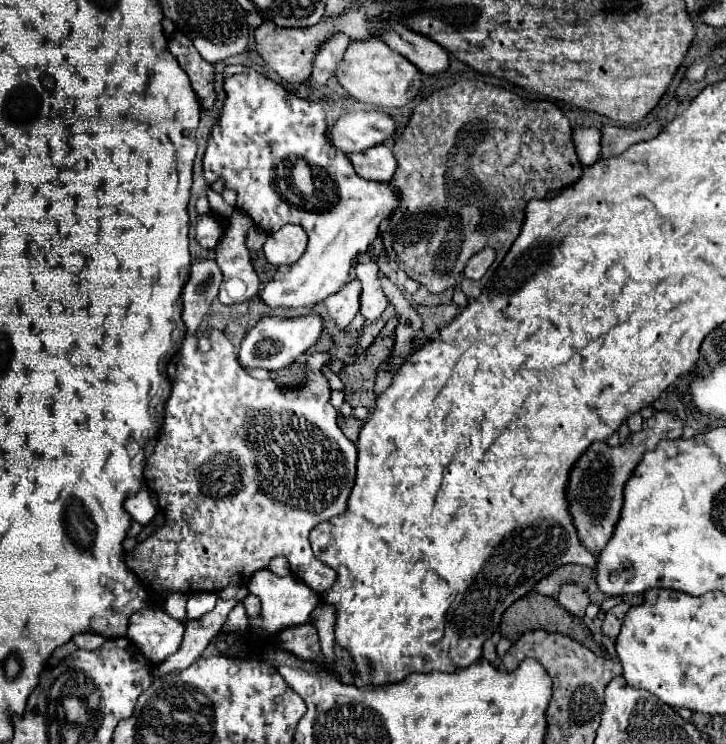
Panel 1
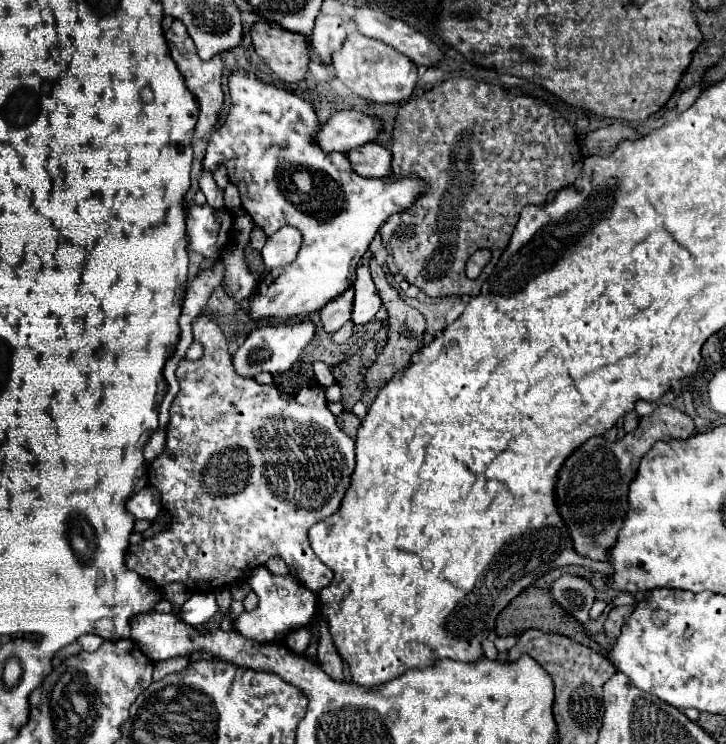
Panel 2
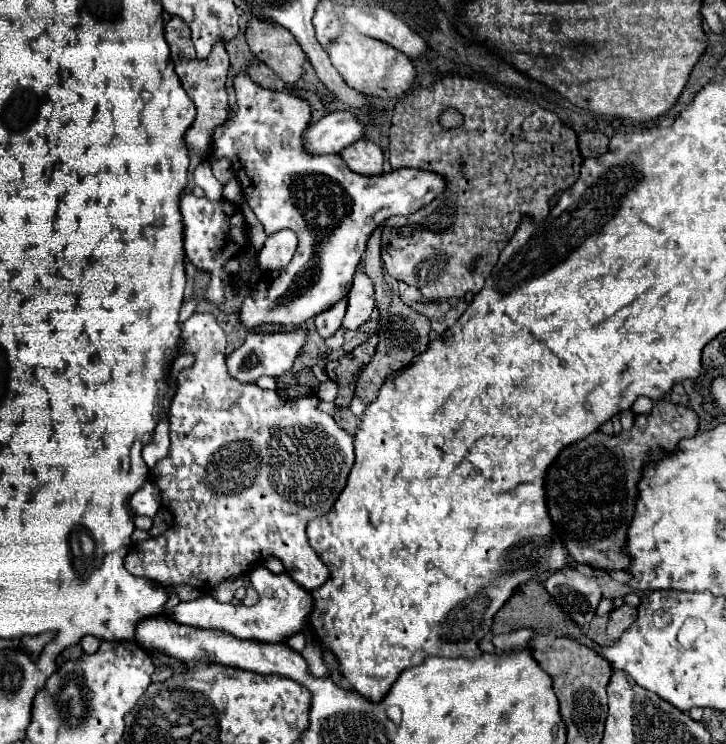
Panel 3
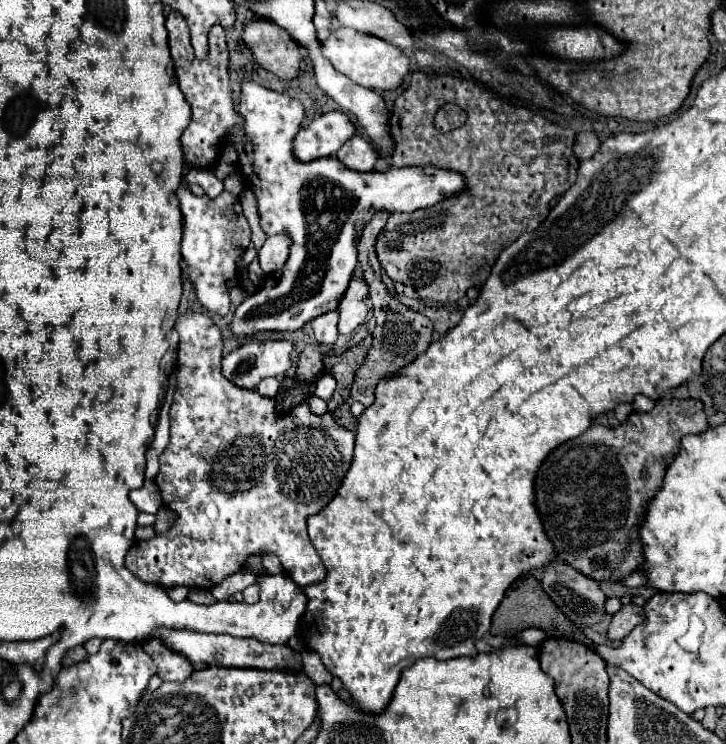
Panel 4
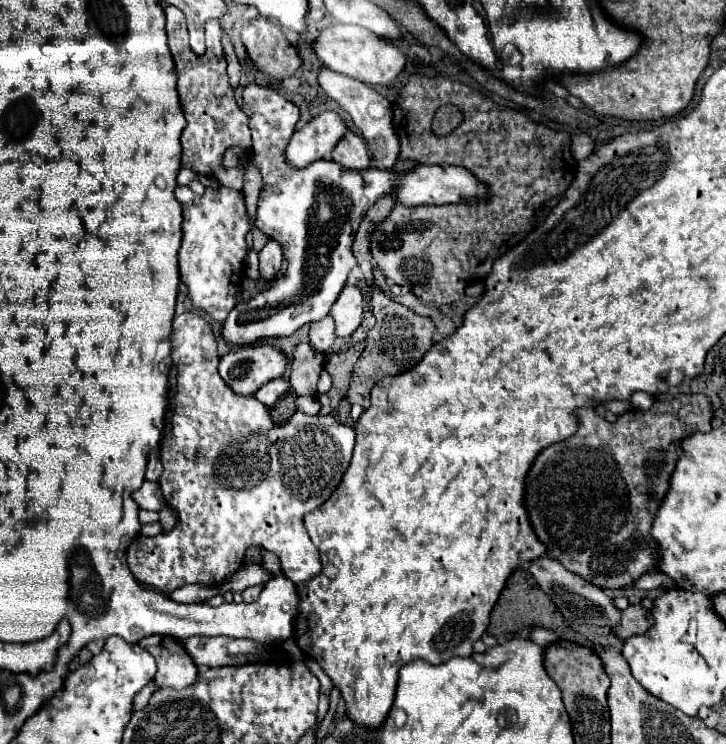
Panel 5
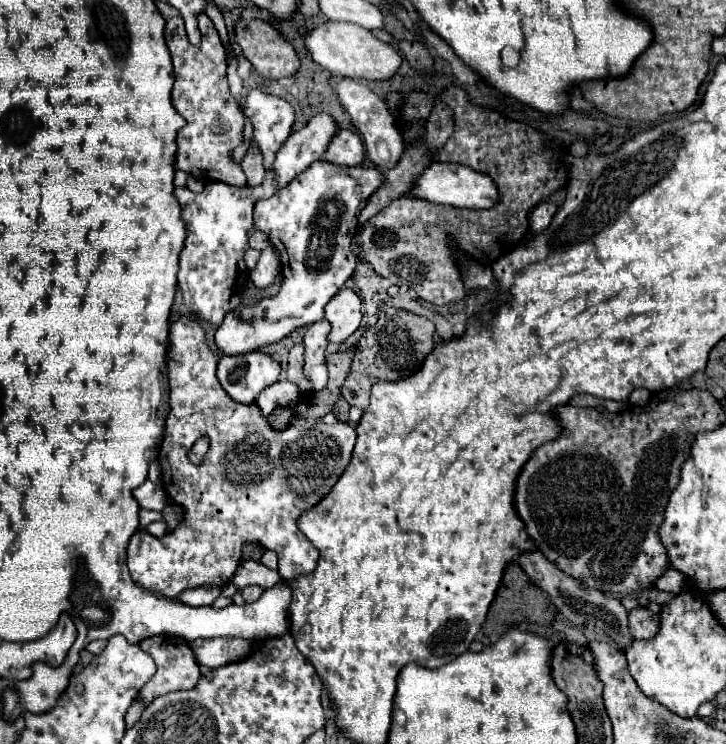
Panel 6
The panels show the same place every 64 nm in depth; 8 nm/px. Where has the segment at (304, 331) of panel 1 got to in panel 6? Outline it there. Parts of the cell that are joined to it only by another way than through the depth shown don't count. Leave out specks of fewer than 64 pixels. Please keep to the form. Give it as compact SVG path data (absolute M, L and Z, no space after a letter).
M262 352L222 356L218 362L218 380L232 400L250 406L266 386L278 380L280 370L280 364Z

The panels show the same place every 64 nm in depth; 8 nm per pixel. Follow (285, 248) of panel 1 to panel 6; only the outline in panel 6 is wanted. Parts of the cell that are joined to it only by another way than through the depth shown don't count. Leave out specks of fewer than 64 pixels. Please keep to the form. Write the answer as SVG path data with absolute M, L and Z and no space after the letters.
M268 246L262 252L256 268L250 272L250 278L258 290L266 290L270 288L270 284L278 274L280 274L280 256L274 246Z

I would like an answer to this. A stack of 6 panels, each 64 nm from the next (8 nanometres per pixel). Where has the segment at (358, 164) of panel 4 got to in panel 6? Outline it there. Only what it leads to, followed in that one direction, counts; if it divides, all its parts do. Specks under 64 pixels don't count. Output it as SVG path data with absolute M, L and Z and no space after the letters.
M340 128L336 132L336 136L330 140L326 154L324 154L326 162L332 164L342 164L342 166L358 166L364 160L364 146L362 140L356 132Z

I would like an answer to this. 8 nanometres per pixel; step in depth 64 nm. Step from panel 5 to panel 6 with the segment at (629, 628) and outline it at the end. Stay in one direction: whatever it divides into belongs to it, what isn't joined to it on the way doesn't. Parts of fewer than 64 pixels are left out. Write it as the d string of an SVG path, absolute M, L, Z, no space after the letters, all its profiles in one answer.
M648 608L630 610L628 618L630 618L632 636L636 636L638 640L650 640L650 638L654 638L654 634L658 634L658 628L660 628L658 614L650 612Z

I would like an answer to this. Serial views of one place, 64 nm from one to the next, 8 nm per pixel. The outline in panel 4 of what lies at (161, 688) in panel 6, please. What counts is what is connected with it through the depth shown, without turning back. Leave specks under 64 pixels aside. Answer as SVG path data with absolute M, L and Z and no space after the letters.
M146 638L146 640L142 640L142 648L146 648L146 652L150 652L152 660L156 662L158 676L164 682L178 682L178 684L182 684L182 680L188 680L190 674L194 672L192 664L182 654L170 650L160 638Z

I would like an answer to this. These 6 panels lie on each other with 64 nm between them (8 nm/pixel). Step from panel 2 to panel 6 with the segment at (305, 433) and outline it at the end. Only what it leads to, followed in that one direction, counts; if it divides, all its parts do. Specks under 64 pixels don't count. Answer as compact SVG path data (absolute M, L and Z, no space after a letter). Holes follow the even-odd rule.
M182 316L172 324L168 350L170 414L158 460L164 488L176 504L184 506L184 520L164 538L138 530L128 542L130 578L138 586L164 598L178 598L184 590L200 586L226 586L240 564L242 546L246 542L258 542L264 548L274 550L278 554L278 574L284 580L312 572L318 562L318 550L298 530L296 520L304 510L310 510L330 492L348 466L356 444L356 430L350 424L340 422L334 414L326 414L320 420L292 420L286 430L270 430L258 406L236 404L222 390L216 378L216 362L216 354L206 346L204 328L198 326L196 320ZM198 436L210 436L210 450L202 464L194 466L186 454L190 450L190 438Z

